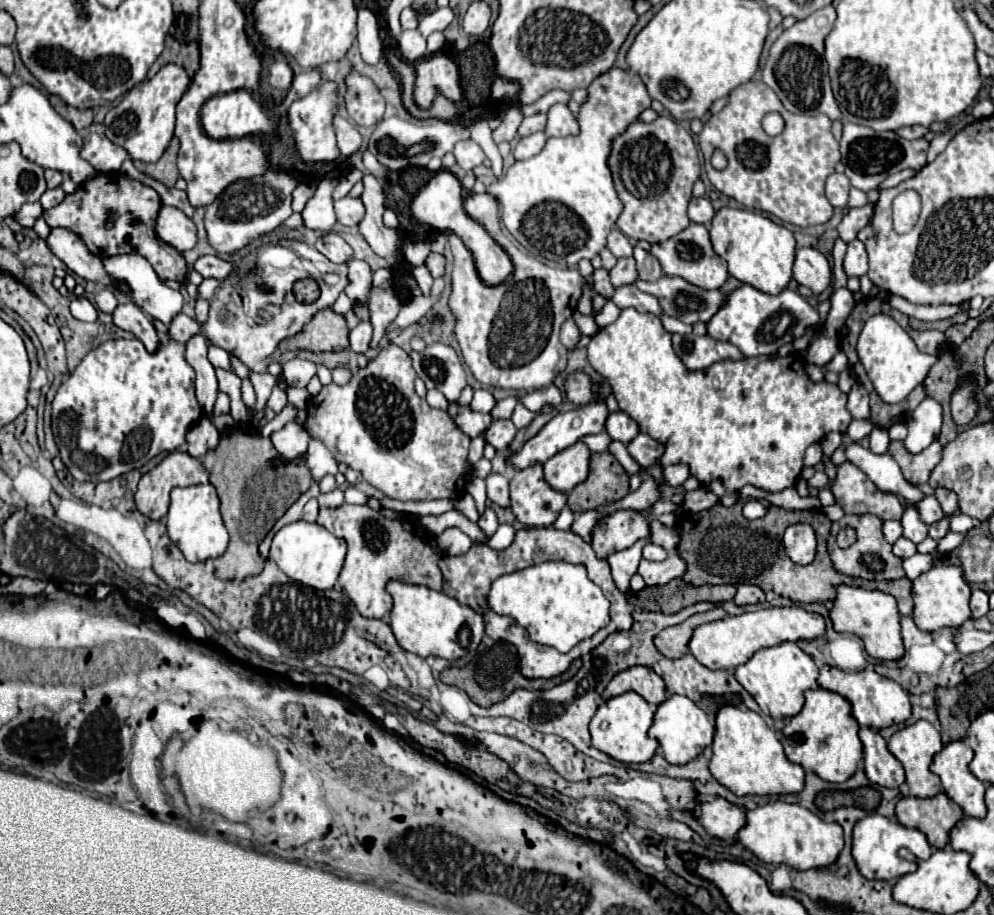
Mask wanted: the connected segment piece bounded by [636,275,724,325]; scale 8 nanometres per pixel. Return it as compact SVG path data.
M662 275L658 281L636 281L636 287L648 295L654 295L666 315L672 315L688 325L696 321L706 323L724 301L720 291L700 289L682 277Z

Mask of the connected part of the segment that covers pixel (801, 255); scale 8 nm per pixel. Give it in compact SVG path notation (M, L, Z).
M814 247L798 249L794 261L794 279L800 285L810 287L814 295L820 295L824 289L828 289L832 281L832 269L828 259Z

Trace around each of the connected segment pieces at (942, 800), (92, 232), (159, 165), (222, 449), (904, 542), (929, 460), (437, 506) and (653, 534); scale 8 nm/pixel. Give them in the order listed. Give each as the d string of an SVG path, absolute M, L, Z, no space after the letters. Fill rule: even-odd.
M938 793L930 799L902 797L896 805L896 817L904 827L926 833L932 847L944 849L950 843L950 829L964 819L964 811L946 793Z
M98 173L90 177L86 183L80 183L76 193L66 195L66 199L60 205L44 211L42 217L50 227L64 227L68 231L74 231L86 243L90 253L102 259L112 255L122 255L122 253L138 253L152 263L160 279L172 279L172 281L184 283L188 269L182 253L162 243L154 231L160 205L162 203L158 193L142 185L140 181L128 179L122 173ZM110 211L116 213L118 219L112 229L106 229L104 219Z
M174 137L166 149L166 153L156 161L156 163L144 163L144 161L134 161L136 169L154 177L156 181L164 183L166 187L174 187L178 179L178 169L176 169L176 153L178 153L178 139Z
M230 429L222 433L218 449L202 457L202 463L210 473L210 483L218 491L220 511L230 533L226 553L214 559L216 575L220 579L246 579L262 573L264 559L258 553L260 541L314 483L306 465L280 465L270 471L266 461L270 461L270 441L260 435L250 435L244 429Z
M900 537L896 543L894 543L894 555L900 557L900 559L906 559L906 557L912 557L916 555L916 545L904 537Z
M892 441L889 445L888 453L895 459L901 468L905 479L910 483L918 485L918 483L926 483L930 479L932 469L940 463L942 459L942 445L938 441L934 441L930 447L926 447L926 451L912 455L904 449L902 441Z
M382 497L380 499L382 505L386 505L388 509L394 509L398 513L408 513L408 515L442 515L454 509L450 499L438 499L438 501L398 501L398 499L390 499L390 497Z
M652 519L652 521L650 521L650 539L652 539L656 545L664 547L666 551L676 551L676 545L678 545L678 541L680 541L676 529L664 527L658 519Z

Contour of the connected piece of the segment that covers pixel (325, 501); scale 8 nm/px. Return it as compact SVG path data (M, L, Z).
M334 489L330 493L324 493L318 497L320 507L340 507L344 503L344 491L342 489Z

